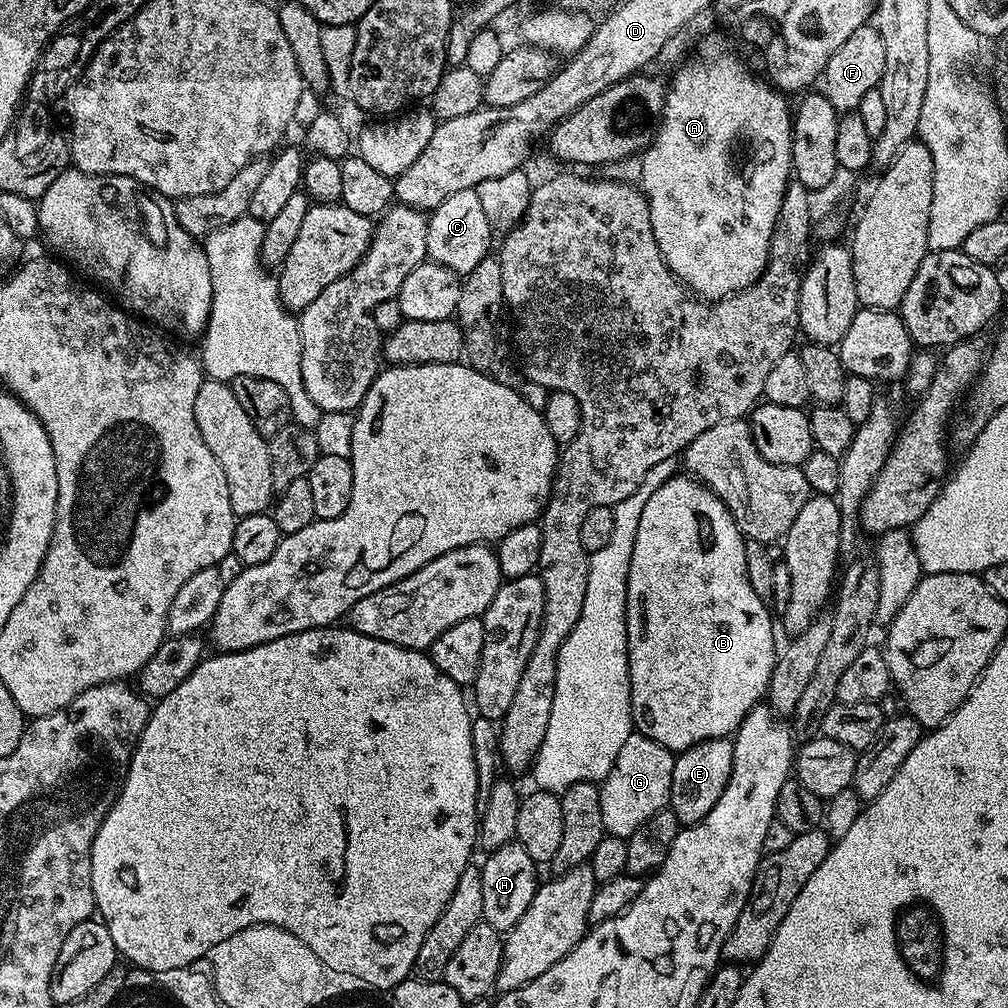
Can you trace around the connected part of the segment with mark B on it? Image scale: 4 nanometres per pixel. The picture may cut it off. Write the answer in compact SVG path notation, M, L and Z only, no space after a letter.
M677 474L662 486L658 486L658 490L654 490L654 495L646 501L646 507L642 510L642 518L638 522L638 534L634 537L634 554L630 554L630 578L628 579L628 589L626 590L626 618L628 625L626 626L626 634L628 635L628 669L630 670L630 690L632 691L632 722L637 733L644 735L646 738L653 739L654 742L660 743L673 754L684 752L690 746L698 746L698 742L706 742L714 738L728 738L735 733L740 727L740 723L750 714L752 708L757 707L765 699L768 691L768 683L772 677L774 670L774 662L778 655L778 643L772 637L772 616L769 605L762 599L758 598L758 594L754 594L754 586L750 586L750 578L746 578L746 550L744 549L745 536L740 533L740 528L736 524L736 519L730 514L730 510L724 505L720 497L712 492L707 485L701 484L699 480L688 474Z

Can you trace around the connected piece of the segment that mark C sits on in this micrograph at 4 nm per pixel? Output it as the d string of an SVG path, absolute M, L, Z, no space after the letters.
M462 190L458 194L450 194L450 198L431 209L428 216L428 260L433 264L453 268L457 274L467 274L489 255L488 247L492 244L492 236L494 237L494 230L486 213L482 211L482 202L478 202L476 191Z

